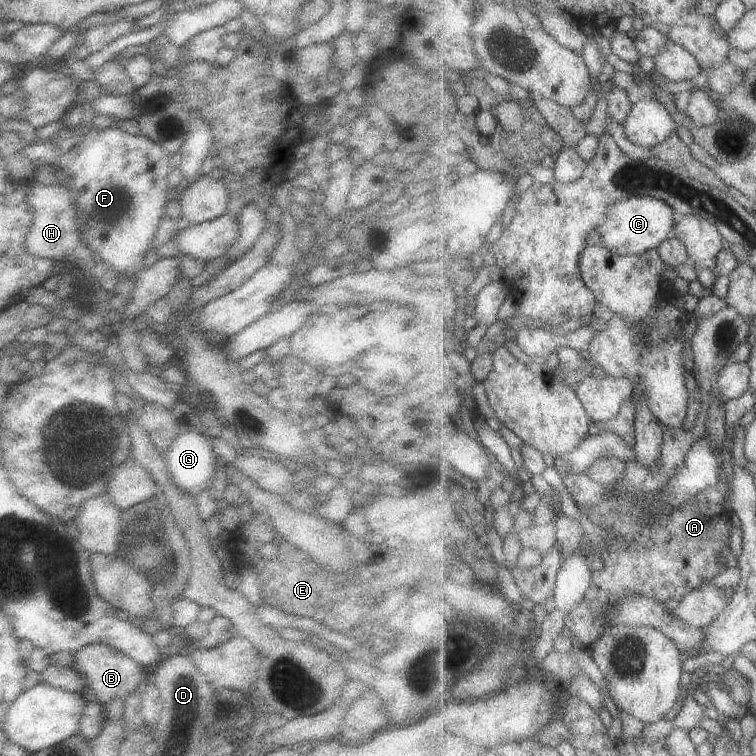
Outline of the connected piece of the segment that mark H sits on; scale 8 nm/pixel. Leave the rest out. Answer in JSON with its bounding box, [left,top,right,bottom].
[23,178,81,266]

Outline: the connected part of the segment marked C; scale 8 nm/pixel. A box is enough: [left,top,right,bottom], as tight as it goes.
[597,196,678,255]

